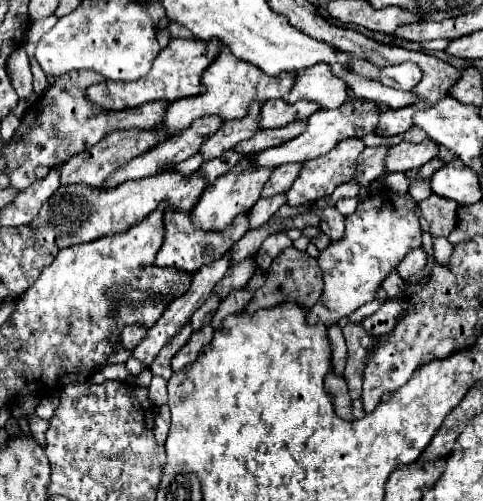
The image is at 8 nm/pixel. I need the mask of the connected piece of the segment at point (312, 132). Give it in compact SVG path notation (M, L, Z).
M349 100L335 110L317 110L313 116L309 116L307 130L301 136L297 136L295 140L289 140L281 146L267 148L267 150L259 152L259 158L255 158L253 164L275 168L275 166L281 166L287 162L305 162L305 160L319 158L319 156L327 154L331 148L335 148L341 140L361 138L365 134L375 132L377 122L379 122L379 114L381 114L381 110L373 102L367 102L367 100Z

